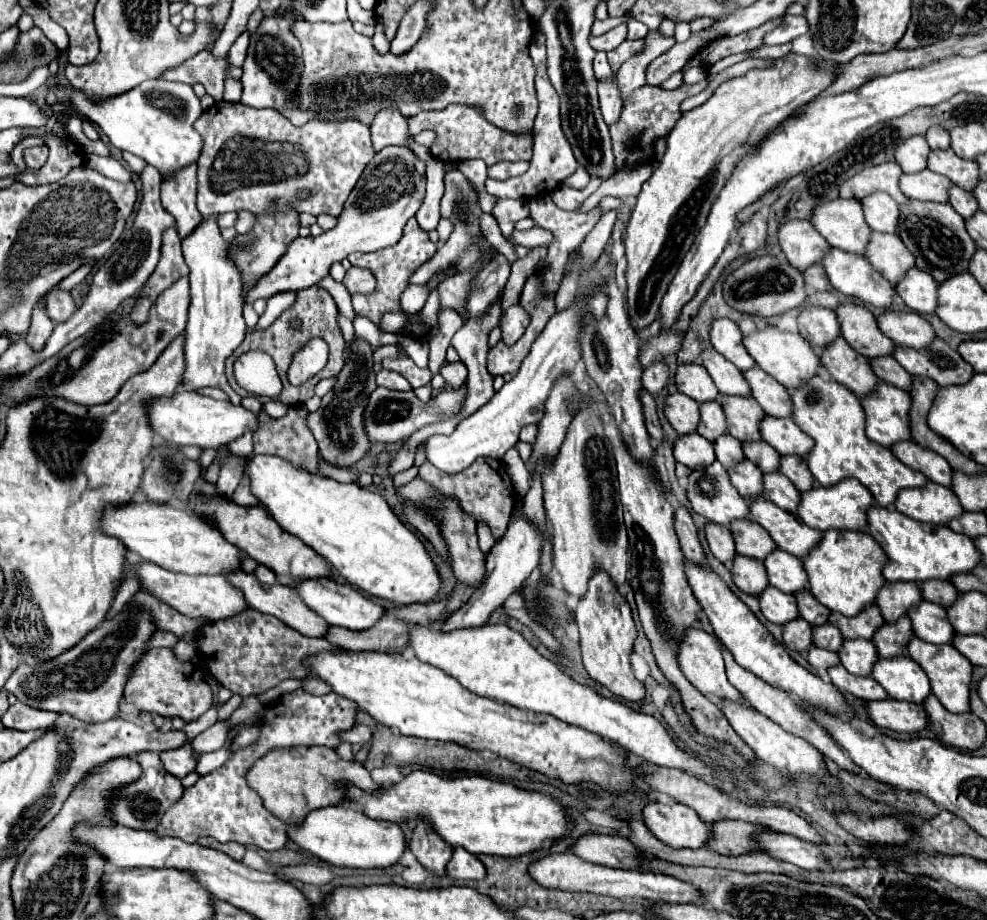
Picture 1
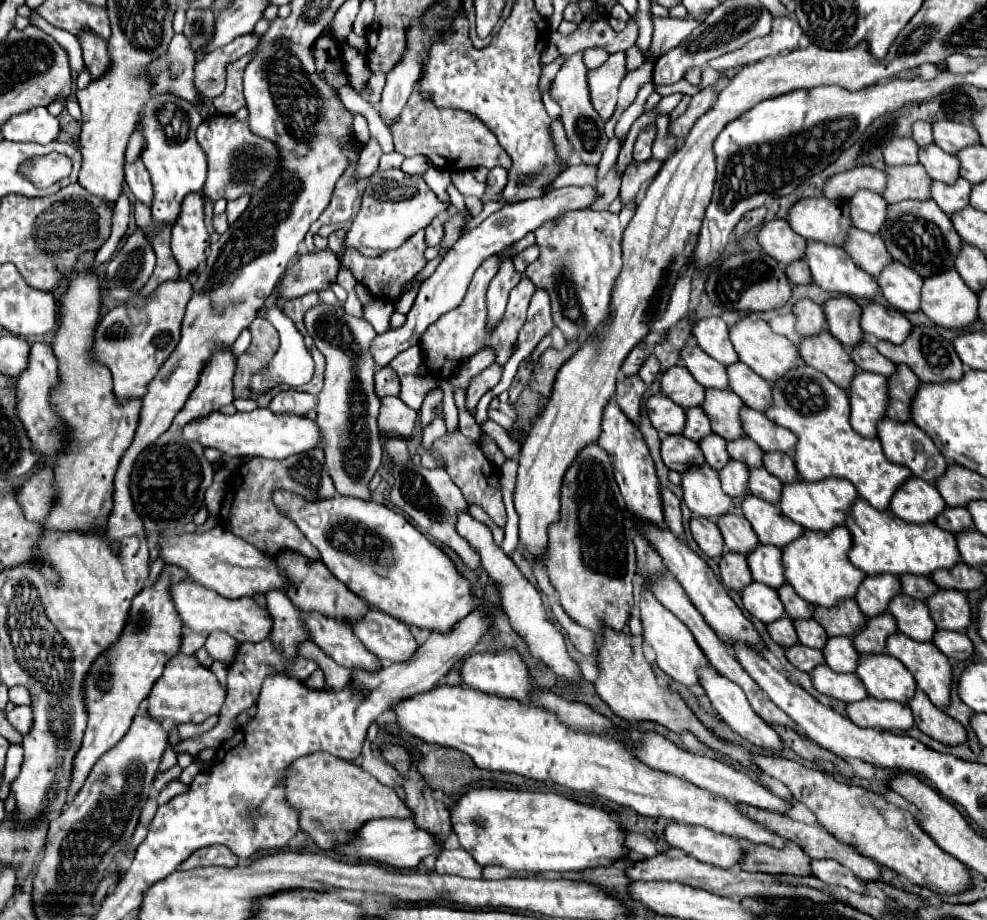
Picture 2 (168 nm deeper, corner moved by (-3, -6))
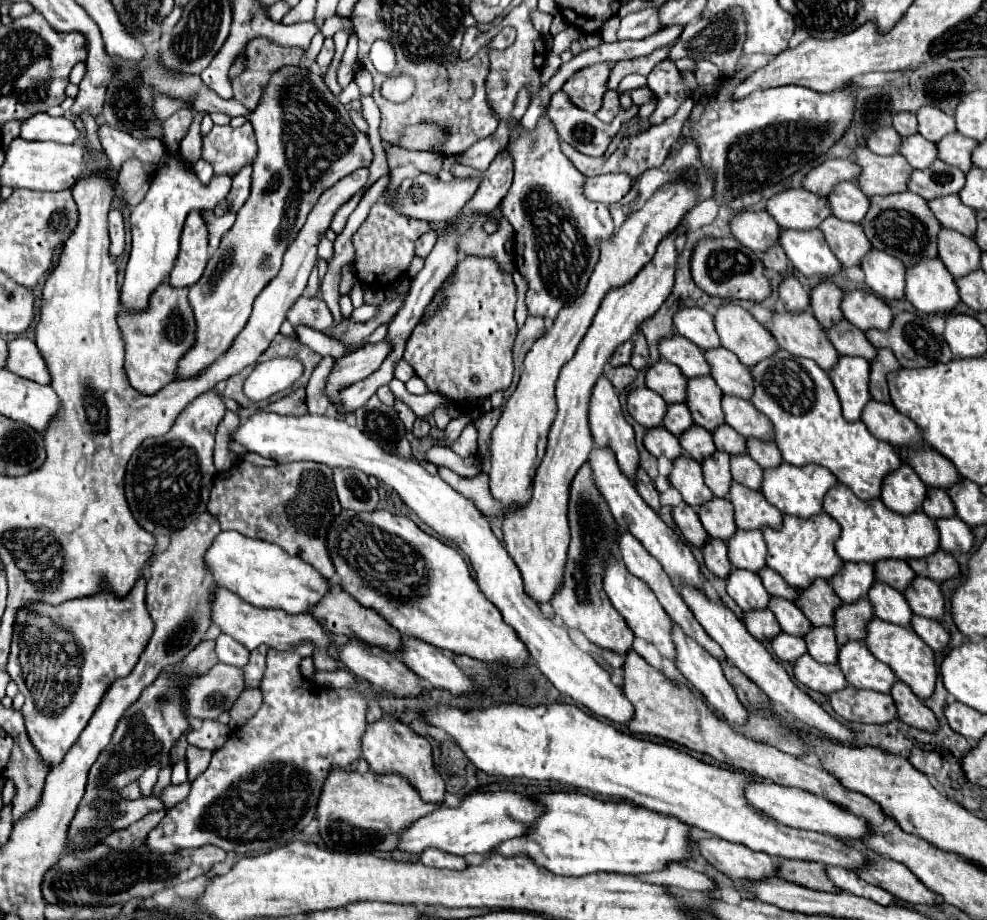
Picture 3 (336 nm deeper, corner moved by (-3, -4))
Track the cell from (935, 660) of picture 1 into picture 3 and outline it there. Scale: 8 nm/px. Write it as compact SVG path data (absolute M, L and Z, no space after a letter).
M880 618L872 620L868 624L868 638L866 638L866 646L870 648L870 652L886 662L894 674L898 676L898 680L906 682L914 694L922 700L930 698L932 692L934 692L934 686L936 686L936 660L934 660L934 650L922 642L922 638L918 638L918 634L914 634L912 628L904 628L904 626L896 626L896 624L890 624L890 622L884 622Z

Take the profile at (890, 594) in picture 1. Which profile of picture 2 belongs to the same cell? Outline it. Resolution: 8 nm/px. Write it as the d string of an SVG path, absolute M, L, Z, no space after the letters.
M866 576L854 596L864 616L878 616L886 612L888 602L900 594L900 582L896 576Z

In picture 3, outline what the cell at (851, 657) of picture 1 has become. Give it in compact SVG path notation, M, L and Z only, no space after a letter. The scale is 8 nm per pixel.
M812 628L810 634L804 636L806 644L808 644L808 654L818 660L820 664L838 664L838 642L836 642L836 634L834 628Z

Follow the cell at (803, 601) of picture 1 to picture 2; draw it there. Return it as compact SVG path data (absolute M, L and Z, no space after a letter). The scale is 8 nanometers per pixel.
M782 584L782 588L778 588L776 592L778 592L778 596L780 596L780 600L782 600L782 604L784 604L790 618L794 618L794 620L796 618L804 618L804 620L812 618L814 606L808 604L806 600L802 600L790 584Z

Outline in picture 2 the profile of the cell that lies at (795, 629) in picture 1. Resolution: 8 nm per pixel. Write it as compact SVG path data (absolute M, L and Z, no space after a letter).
M786 616L780 618L780 620L774 620L774 622L770 622L770 624L766 624L766 630L768 630L770 638L772 638L776 644L780 644L782 648L790 648L790 646L794 646L794 644L798 642L796 630L794 630L794 626L792 626L792 620L786 618Z

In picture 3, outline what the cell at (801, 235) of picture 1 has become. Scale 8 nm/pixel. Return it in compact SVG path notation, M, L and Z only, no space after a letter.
M740 212L732 220L734 238L754 252L766 252L780 238L780 226L768 212Z

